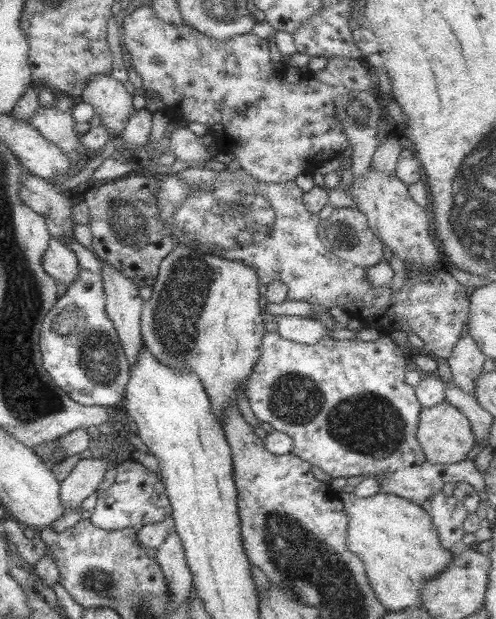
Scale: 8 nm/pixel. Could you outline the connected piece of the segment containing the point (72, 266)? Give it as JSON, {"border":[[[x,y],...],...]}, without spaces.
{"border":[[[51,239],[49,247],[43,255],[43,268],[55,280],[60,280],[66,286],[77,280],[79,263],[75,253],[65,243],[58,239]]]}

